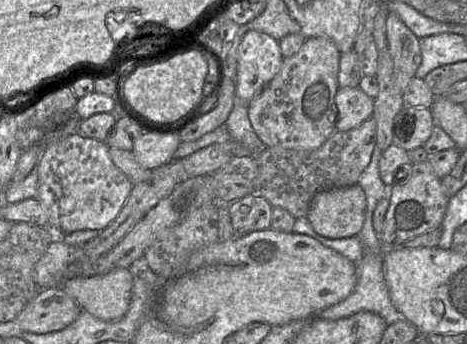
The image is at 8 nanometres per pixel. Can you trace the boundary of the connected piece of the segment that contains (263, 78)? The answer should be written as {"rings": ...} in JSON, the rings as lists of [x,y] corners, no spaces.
{"rings":[[[249,30],[237,54],[236,97],[246,105],[280,71],[283,56],[279,41],[270,35]]]}

